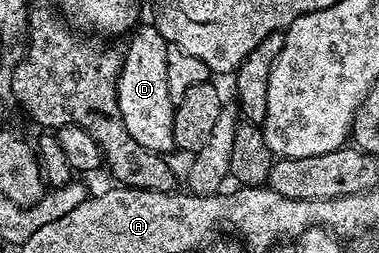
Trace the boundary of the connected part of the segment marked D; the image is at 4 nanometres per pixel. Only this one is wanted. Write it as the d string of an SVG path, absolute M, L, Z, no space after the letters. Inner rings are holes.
M152 26L138 27L128 40L125 61L117 79L117 101L119 114L123 116L123 126L127 126L127 134L131 134L139 146L158 154L173 152L175 102L171 98L171 90L167 90L167 50L170 45L161 37L159 30Z

